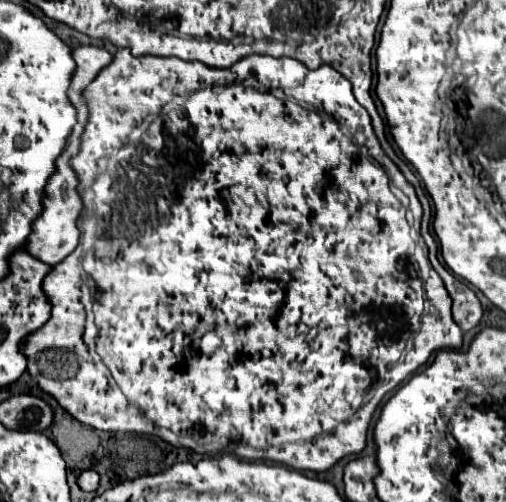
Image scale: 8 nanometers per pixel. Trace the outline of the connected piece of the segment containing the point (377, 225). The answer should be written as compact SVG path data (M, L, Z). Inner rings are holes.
M123 48L123 50L117 50L117 54L113 56L113 62L105 66L105 70L101 70L101 74L97 74L97 78L85 88L85 102L89 106L89 122L81 134L79 154L69 160L77 178L93 178L93 172L97 172L99 152L121 148L129 132L133 130L133 126L141 124L147 114L161 110L167 102L171 102L171 106L169 108L165 106L165 110L157 114L161 128L157 126L147 128L147 132L135 144L133 154L129 158L121 158L121 162L119 160L115 162L111 170L111 180L113 180L111 190L115 194L115 200L107 212L100 211L104 212L105 216L101 218L95 216L99 220L99 225L96 229L94 249L84 255L84 258L68 256L51 268L43 280L43 290L45 294L49 294L49 304L53 306L51 318L45 326L41 326L41 330L35 330L33 334L29 334L29 338L25 338L25 342L21 342L21 352L27 358L27 370L33 376L33 380L39 384L43 392L53 396L59 402L59 406L67 410L81 424L87 424L97 430L109 430L109 432L121 430L121 432L134 434L137 432L155 434L175 447L187 448L207 456L227 452L245 460L257 460L257 458L273 460L273 462L291 466L295 470L325 472L341 458L359 454L365 448L365 436L367 436L367 426L371 422L371 416L389 390L393 390L401 380L405 380L419 366L423 366L433 352L443 348L455 348L455 350L461 348L463 330L453 320L452 299L440 276L435 271L431 271L424 286L423 284L419 286L421 290L415 288L415 280L419 280L419 274L417 274L417 262L413 260L413 252L415 252L415 245L422 244L421 222L419 224L415 222L415 214L409 209L409 198L403 194L401 188L395 186L395 182L387 174L387 172L399 172L399 168L383 152L373 132L367 110L359 106L357 100L353 98L351 82L345 80L341 74L337 74L333 66L323 64L317 70L309 70L305 64L291 58L247 56L241 62L233 64L233 68L221 70L221 68L209 68L201 62L185 62L181 58L133 56L127 48ZM169 72L185 72L185 84L187 86L195 84L195 91L186 91L169 98ZM241 82L251 82L257 88L244 87ZM273 88L281 88L287 96L295 98L297 102L275 98L271 92L267 92ZM299 102L307 102L311 108L301 106ZM81 162L93 162L93 170L89 170L89 166L81 166ZM85 284L89 286L93 299L94 324L97 329L95 352L100 357L98 362L91 360L92 357L89 356L87 346L83 342L83 330L86 328L85 310L79 298L81 298L81 287ZM421 302L426 306L424 313L423 306L415 306Z

